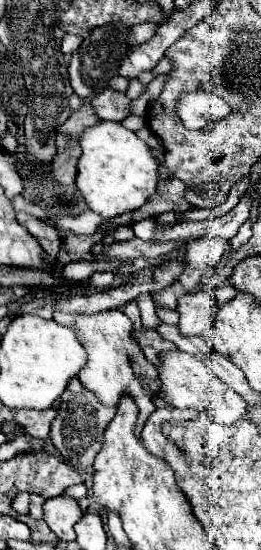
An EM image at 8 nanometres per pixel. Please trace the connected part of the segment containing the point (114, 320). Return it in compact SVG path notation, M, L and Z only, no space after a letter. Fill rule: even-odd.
M105 309L105 311L93 313L93 315L75 315L55 311L53 316L55 321L71 327L77 333L79 343L87 351L87 363L79 371L79 381L83 383L83 387L93 391L103 405L117 405L123 393L133 395L133 399L137 401L137 407L139 407L139 421L137 421L135 431L137 431L137 435L141 435L145 419L149 419L149 415L155 411L155 405L151 401L153 399L151 391L143 391L139 379L135 377L129 357L139 361L143 375L147 375L147 373L155 375L155 367L143 357L139 345L131 339L131 327L133 327L131 319L121 309Z

